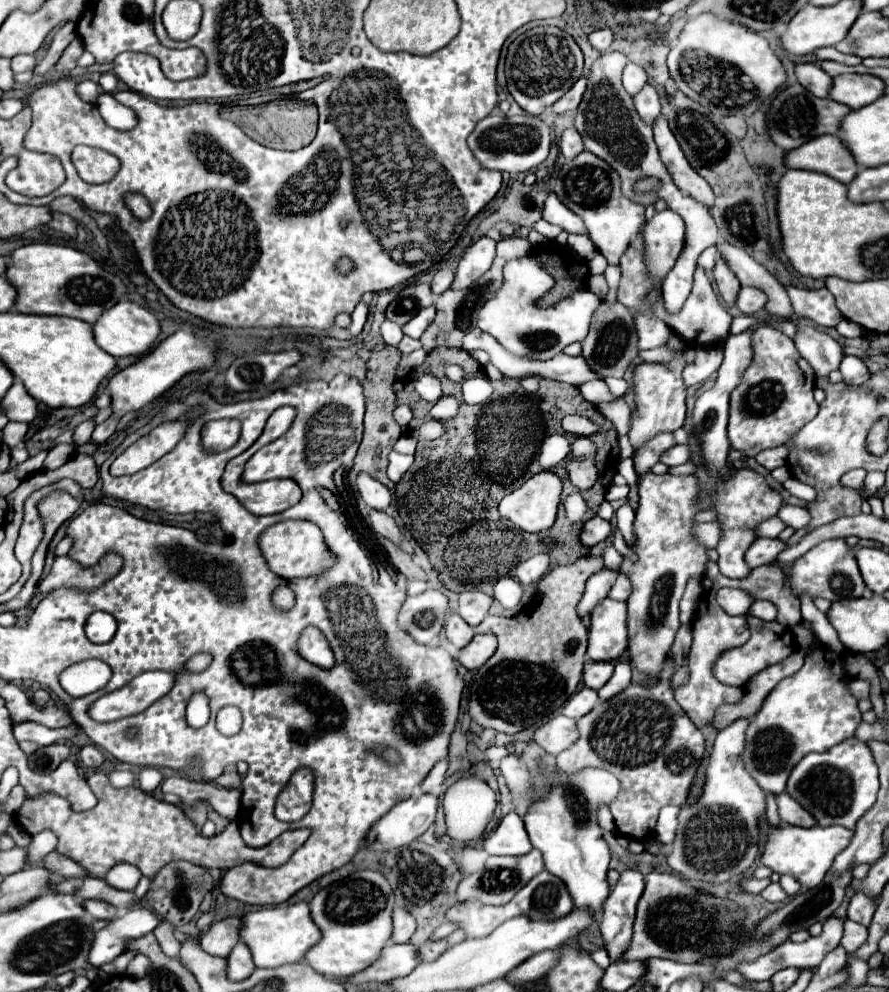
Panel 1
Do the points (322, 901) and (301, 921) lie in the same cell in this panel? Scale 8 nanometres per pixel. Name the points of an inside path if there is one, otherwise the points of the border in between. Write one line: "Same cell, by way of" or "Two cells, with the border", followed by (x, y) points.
Two cells, with the border (303, 961), (305, 954), (315, 944), (318, 944), (320, 940), (320, 930), (311, 918), (309, 903)

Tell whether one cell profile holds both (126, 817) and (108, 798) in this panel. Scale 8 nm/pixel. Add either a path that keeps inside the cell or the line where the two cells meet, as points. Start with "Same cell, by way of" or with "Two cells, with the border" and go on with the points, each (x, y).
Same cell, by way of (117, 807)

